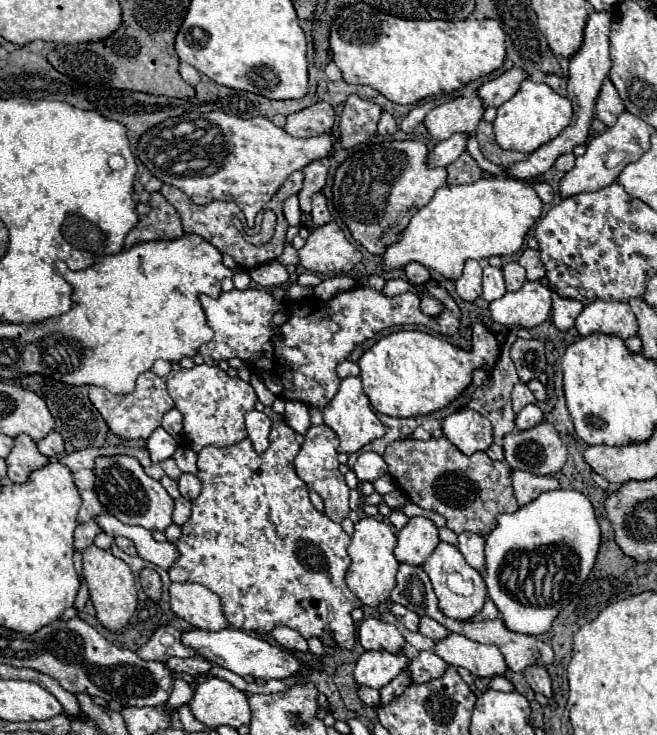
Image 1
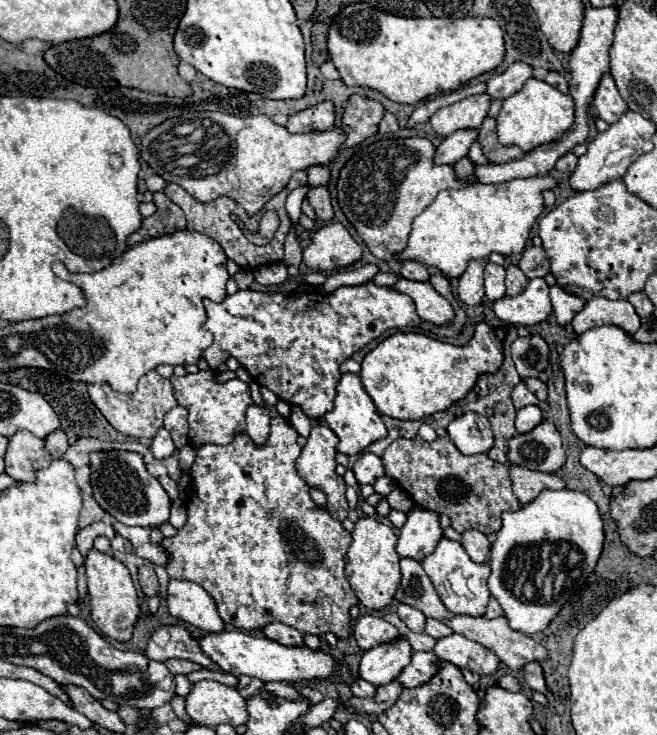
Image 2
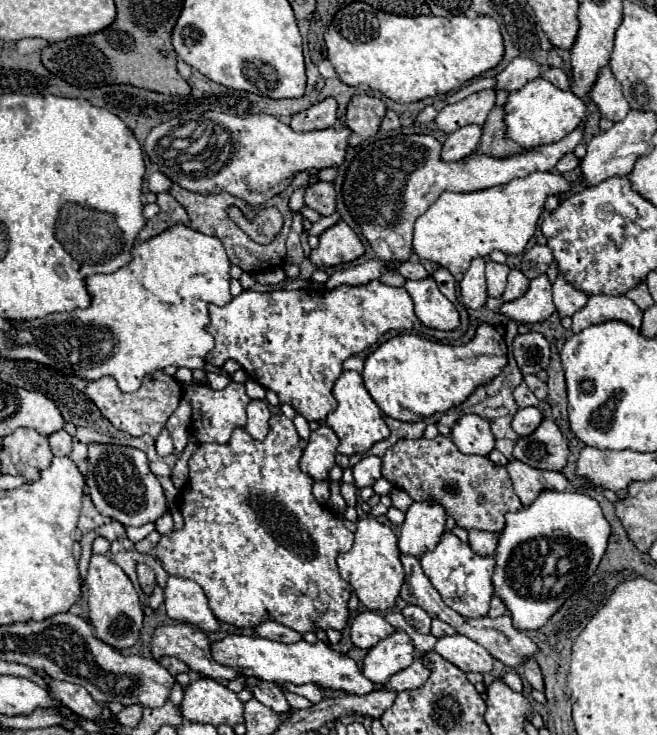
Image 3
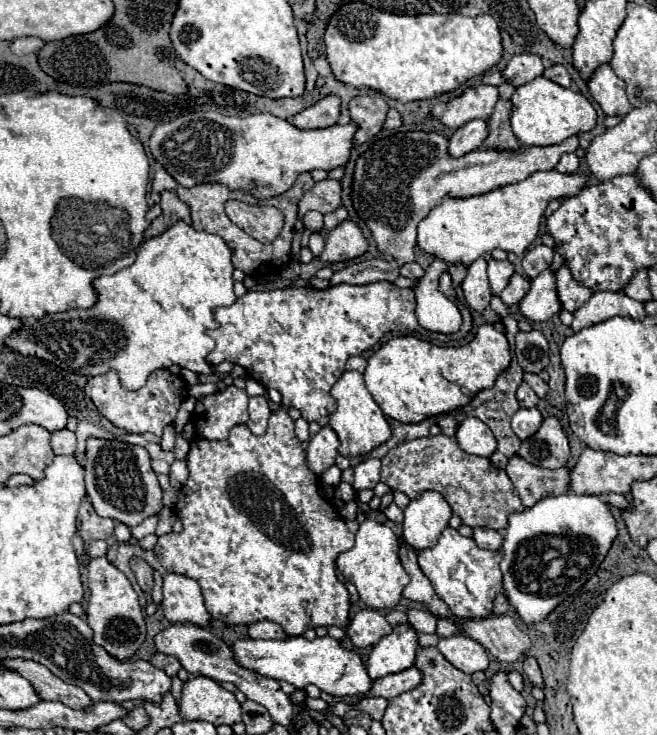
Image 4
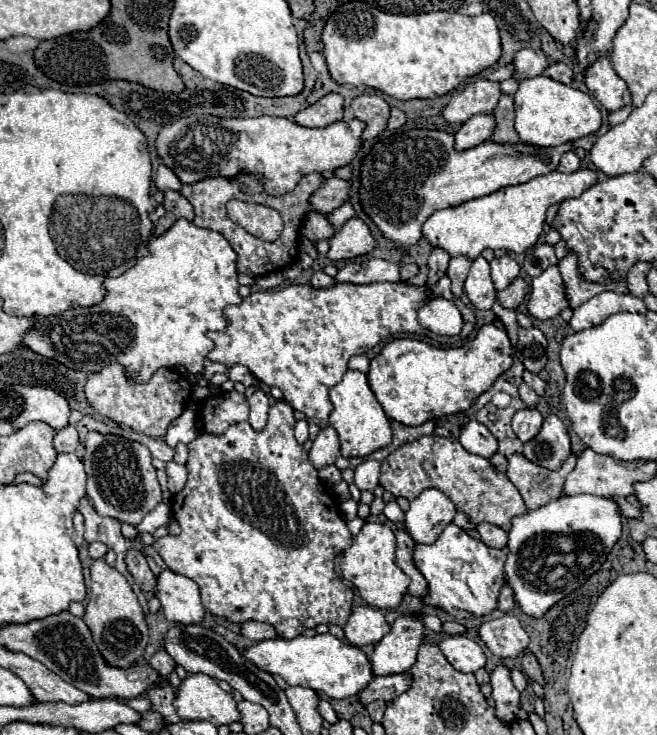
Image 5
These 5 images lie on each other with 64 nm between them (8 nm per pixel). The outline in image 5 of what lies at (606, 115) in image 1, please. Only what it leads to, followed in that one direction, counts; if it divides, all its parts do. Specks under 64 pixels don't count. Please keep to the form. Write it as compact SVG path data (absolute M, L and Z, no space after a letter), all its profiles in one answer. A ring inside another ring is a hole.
M598 58L586 70L586 86L594 98L608 110L620 110L630 104L630 92L626 82L614 72L608 58Z

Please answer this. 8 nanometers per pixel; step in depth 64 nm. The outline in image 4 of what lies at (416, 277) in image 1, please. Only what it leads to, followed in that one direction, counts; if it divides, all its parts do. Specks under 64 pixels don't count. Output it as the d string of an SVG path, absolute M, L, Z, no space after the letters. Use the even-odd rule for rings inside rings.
M410 262L410 264L400 266L400 274L406 276L406 278L412 278L412 280L418 280L418 278L424 276L424 268L420 264L416 264L416 262Z

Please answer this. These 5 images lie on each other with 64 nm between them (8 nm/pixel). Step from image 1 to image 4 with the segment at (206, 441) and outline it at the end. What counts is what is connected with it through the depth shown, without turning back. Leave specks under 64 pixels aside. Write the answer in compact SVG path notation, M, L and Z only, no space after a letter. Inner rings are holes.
M234 384L222 392L200 396L192 416L196 434L206 440L224 440L234 426L248 422L246 408L248 394Z

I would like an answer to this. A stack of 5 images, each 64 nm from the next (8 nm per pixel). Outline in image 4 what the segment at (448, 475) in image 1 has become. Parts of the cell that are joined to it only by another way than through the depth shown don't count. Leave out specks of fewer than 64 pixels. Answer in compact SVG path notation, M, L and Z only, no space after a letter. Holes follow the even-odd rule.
M444 434L400 442L382 458L380 480L392 490L404 492L410 500L420 498L426 490L442 494L452 512L470 528L492 528L502 532L508 526L508 514L524 510L508 474L502 468L496 468L488 458L466 454L454 438Z

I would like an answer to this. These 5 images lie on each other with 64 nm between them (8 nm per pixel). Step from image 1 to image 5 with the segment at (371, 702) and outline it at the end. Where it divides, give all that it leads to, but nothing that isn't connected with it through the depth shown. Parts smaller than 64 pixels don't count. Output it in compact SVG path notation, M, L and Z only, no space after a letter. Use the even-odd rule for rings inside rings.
M316 634L312 638L296 636L292 640L284 640L284 638L262 640L250 648L244 648L242 656L256 668L268 674L282 676L288 682L288 686L312 688L330 698L356 696L374 678L366 654L360 648L346 644L344 640L338 640L332 634Z

